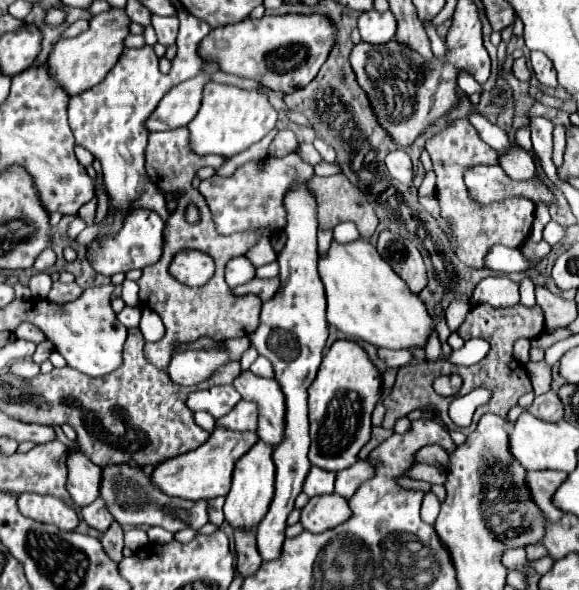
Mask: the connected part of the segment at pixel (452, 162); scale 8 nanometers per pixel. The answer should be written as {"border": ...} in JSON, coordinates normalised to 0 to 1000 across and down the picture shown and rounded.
{"border":[[[782,203],[772,217],[758,220],[751,231],[737,237],[737,258],[748,275],[748,288],[755,295],[755,339],[762,349],[762,369],[775,380],[782,397],[782,420],[789,437],[813,451],[813,454],[838,454],[838,434],[845,431],[848,417],[872,414],[879,420],[896,420],[917,393],[924,346],[907,336],[879,336],[869,342],[851,342],[845,353],[827,353],[813,346],[803,312],[800,312],[800,292],[803,285],[838,278],[848,281],[858,275],[858,258],[838,244],[824,220],[796,203]]]}

